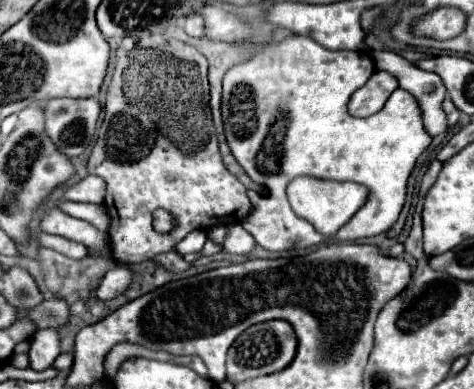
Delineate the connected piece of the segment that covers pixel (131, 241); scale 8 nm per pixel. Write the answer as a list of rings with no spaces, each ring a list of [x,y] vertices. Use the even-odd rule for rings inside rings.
[[[124,40],[116,52],[116,72],[106,96],[106,116],[88,160],[88,172],[104,178],[108,184],[106,192],[110,192],[112,200],[106,196],[104,204],[112,218],[112,226],[108,230],[112,240],[110,252],[118,262],[136,264],[150,260],[156,254],[174,250],[188,232],[236,224],[246,218],[252,208],[246,188],[222,164],[208,104],[206,70],[206,58],[200,52],[194,56],[194,48],[184,42],[146,50],[132,48],[130,40]],[[158,208],[168,210],[178,220],[178,228],[174,232],[158,234],[152,228],[152,214]]]

